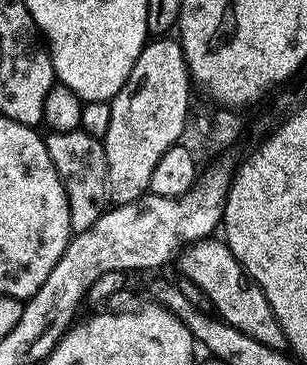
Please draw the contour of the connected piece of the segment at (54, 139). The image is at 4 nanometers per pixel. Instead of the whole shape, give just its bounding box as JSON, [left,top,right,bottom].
[45,130,109,235]

